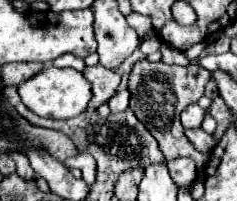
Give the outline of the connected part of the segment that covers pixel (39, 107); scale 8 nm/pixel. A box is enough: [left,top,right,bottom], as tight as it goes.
[18,67,92,119]

